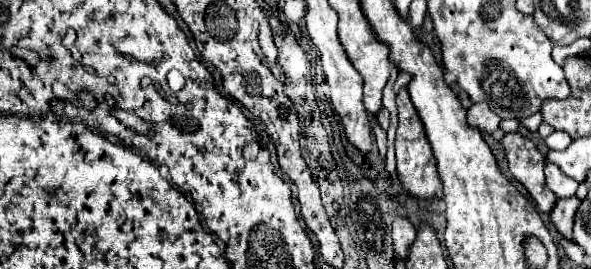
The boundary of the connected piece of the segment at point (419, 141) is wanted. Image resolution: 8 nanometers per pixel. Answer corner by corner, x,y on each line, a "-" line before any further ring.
407,89
397,93
397,109
399,109
399,127
395,137
395,155
397,155
397,179
401,181
403,189
409,191
417,199
433,199
441,189
441,181
437,177
435,157
431,153
431,145
425,137
423,123
419,115
415,115
415,107
411,105

